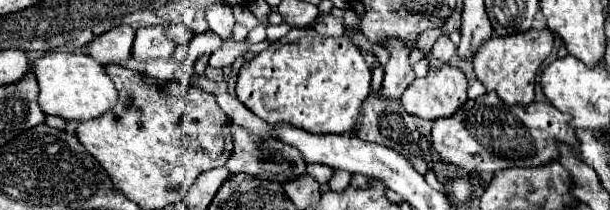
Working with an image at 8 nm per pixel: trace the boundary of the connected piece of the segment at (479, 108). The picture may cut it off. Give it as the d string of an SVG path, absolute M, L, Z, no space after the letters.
M485 93L479 99L467 99L465 105L461 105L461 109L457 109L457 113L453 113L453 117L437 119L433 123L433 129L431 129L431 147L437 155L437 159L443 165L455 165L455 167L461 167L469 173L479 173L479 171L495 173L495 171L509 169L509 167L545 165L549 161L559 159L559 151L555 145L557 139L579 149L577 139L575 139L575 131L569 129L569 117L565 117L563 113L557 113L557 109L553 109L553 105L549 105L549 103L505 105L495 93Z

